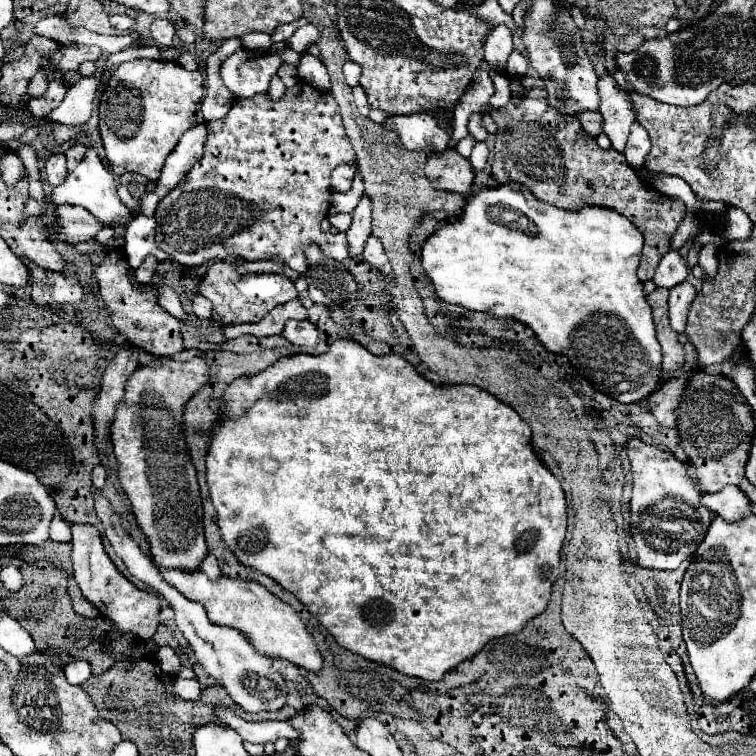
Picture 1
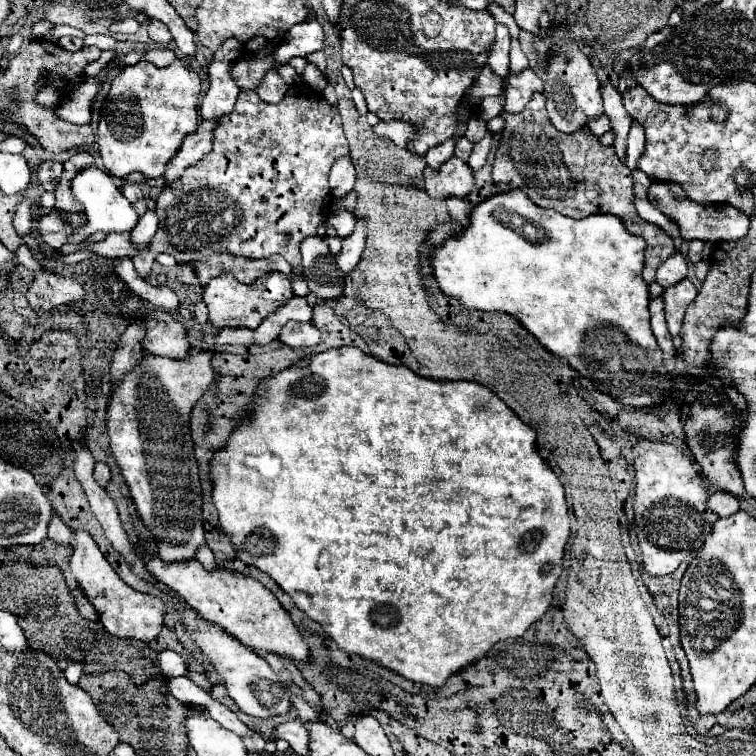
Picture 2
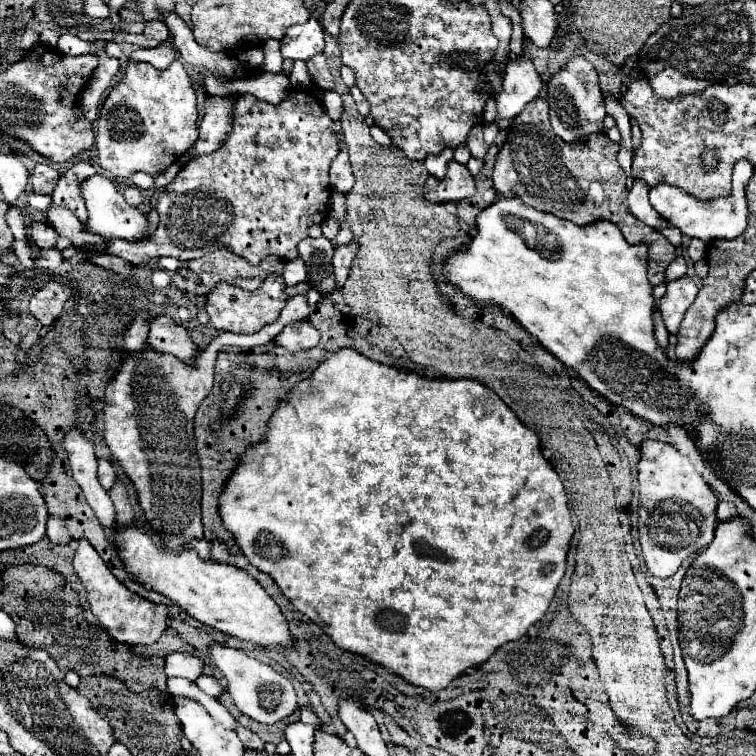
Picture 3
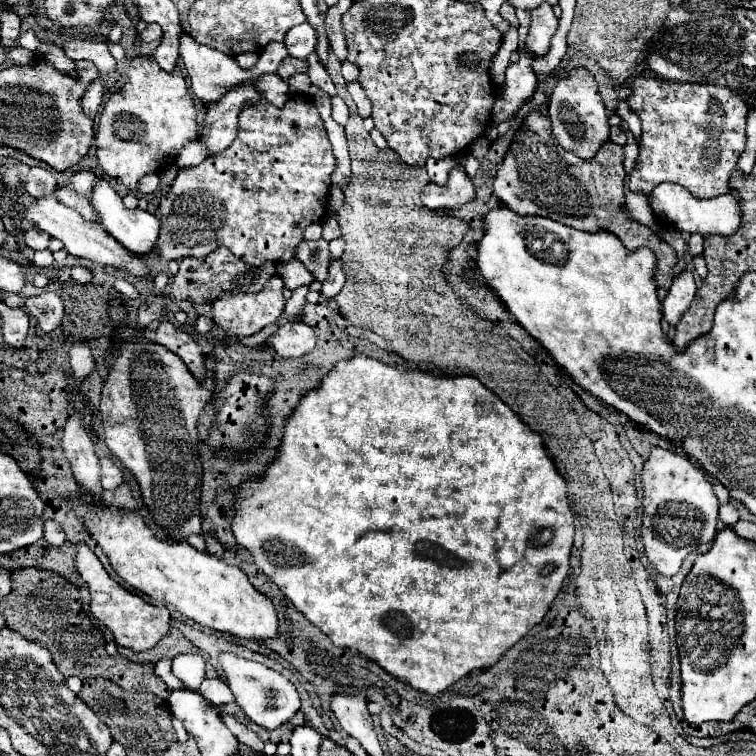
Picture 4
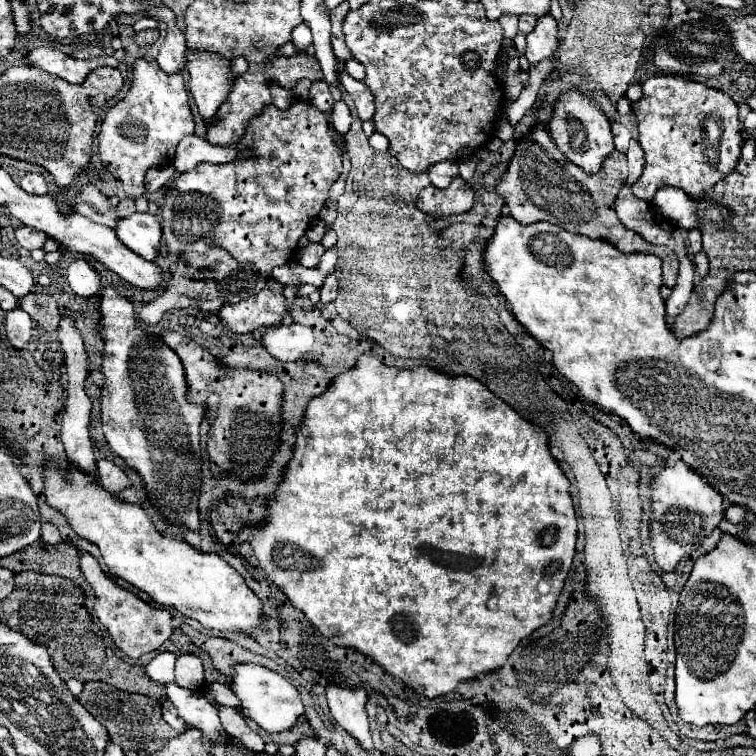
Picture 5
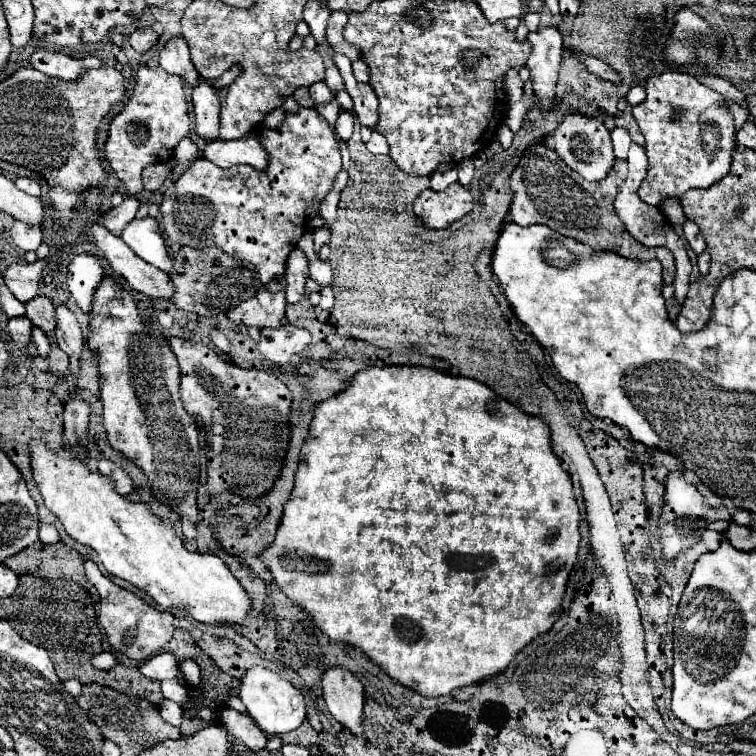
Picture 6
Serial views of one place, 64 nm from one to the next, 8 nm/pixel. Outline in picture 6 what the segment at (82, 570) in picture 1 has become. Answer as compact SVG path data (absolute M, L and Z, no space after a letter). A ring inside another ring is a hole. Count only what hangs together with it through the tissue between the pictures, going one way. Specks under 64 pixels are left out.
M86 558L84 560L84 572L88 582L98 590L100 594L100 614L98 614L98 622L100 626L106 630L108 634L108 642L112 644L112 648L116 652L126 654L132 660L146 660L152 654L156 654L158 650L164 648L164 644L172 638L174 632L174 614L168 610L156 610L150 604L146 604L142 598L138 598L136 594L116 586L110 578L106 578L98 566Z

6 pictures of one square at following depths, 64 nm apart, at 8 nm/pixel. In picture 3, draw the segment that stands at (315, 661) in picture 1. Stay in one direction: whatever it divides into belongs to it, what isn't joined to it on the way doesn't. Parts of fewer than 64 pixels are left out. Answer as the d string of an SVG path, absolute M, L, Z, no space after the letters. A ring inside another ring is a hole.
M138 526L120 528L118 534L114 534L112 544L116 546L126 570L142 586L164 594L204 626L246 640L254 646L294 650L294 636L288 628L288 620L260 582L244 570L216 560L200 560L196 550L182 550L174 554L164 546L156 546Z

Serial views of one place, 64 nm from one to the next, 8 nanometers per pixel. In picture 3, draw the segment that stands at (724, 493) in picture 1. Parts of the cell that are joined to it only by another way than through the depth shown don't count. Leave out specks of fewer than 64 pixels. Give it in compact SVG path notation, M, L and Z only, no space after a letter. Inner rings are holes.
M718 500L718 504L716 504L716 516L718 516L720 520L730 520L730 518L734 518L734 516L736 516L736 506L734 506L734 502Z

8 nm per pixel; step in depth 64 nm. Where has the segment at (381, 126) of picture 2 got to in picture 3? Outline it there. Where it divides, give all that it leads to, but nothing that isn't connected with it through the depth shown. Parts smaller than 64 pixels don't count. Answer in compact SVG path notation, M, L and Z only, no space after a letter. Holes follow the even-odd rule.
M372 126L370 128L370 134L372 134L372 138L378 142L378 144L384 144L384 146L390 146L392 144L392 136L388 134L388 130L382 130L380 126Z

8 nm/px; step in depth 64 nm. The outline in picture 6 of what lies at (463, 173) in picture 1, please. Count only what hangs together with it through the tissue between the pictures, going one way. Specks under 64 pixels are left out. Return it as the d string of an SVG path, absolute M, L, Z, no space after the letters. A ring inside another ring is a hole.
M460 182L450 184L442 192L424 190L414 202L414 214L424 220L428 228L446 228L472 210L472 194Z

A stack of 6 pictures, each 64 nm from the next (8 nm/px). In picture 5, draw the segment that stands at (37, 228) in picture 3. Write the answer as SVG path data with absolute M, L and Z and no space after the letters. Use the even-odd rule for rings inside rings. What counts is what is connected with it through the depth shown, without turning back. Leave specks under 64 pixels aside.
M18 226L16 228L16 240L22 248L26 250L36 250L36 248L44 248L44 242L46 242L46 234L40 232L40 230L34 230L30 226Z

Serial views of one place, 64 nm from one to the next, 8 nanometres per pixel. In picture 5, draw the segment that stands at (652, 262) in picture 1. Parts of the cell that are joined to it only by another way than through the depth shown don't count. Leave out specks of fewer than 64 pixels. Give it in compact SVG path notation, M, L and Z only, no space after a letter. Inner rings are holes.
M536 124L528 136L524 136L520 142L516 142L514 156L502 174L496 192L504 198L510 214L522 222L532 224L540 220L548 220L552 224L562 226L564 230L584 234L588 238L606 238L608 242L614 242L622 252L650 252L656 254L662 260L662 282L664 286L672 288L676 284L678 274L678 258L672 250L666 246L656 246L646 242L638 232L628 230L622 226L620 218L616 216L614 202L616 196L626 182L626 156L618 150L606 156L602 162L600 172L588 174L580 166L574 166L554 144L550 138L550 132L544 124Z

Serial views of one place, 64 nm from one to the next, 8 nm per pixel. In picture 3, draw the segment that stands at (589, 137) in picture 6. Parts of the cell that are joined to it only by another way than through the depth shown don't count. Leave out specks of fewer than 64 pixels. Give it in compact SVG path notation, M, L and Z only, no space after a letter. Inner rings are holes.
M574 56L560 68L546 84L546 100L550 106L550 122L556 136L566 142L586 140L588 134L602 130L602 120L606 116L604 96L598 86L598 74L594 66L584 56Z

